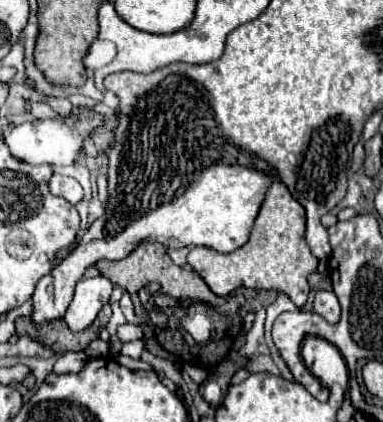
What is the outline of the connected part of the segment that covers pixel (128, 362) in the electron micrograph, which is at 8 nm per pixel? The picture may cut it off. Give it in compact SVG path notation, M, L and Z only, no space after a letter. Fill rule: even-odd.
M120 355L116 361L120 361L122 365L126 365L128 369L142 369L142 371L150 371L152 367L148 363L144 363L142 359L132 359L132 357L126 357L126 355Z

